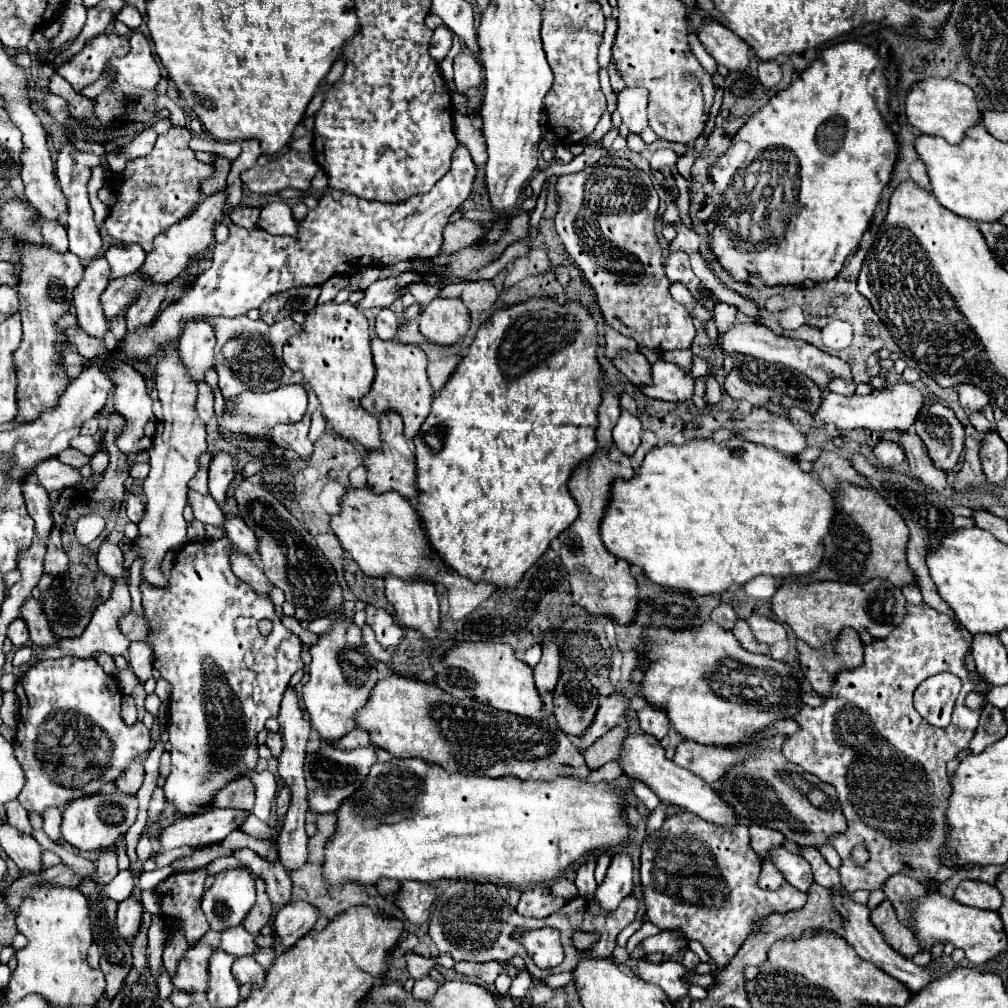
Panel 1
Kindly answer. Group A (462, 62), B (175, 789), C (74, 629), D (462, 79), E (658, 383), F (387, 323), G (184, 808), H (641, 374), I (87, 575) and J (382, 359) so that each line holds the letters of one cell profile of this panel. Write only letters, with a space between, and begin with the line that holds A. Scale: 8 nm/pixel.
A D
B G
C I
E
F
H
J

